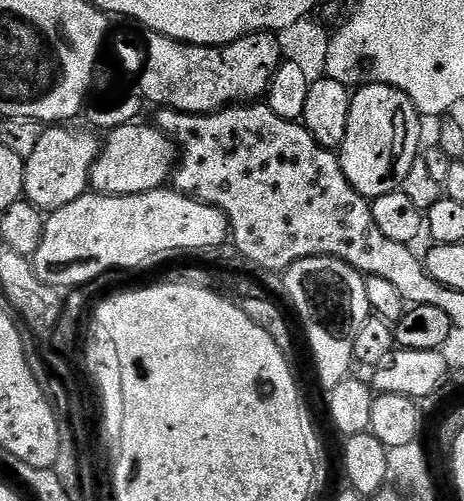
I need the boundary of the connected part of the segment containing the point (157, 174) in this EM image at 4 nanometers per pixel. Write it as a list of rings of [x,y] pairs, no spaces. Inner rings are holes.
[[[134,121],[104,136],[103,146],[93,162],[89,181],[99,195],[142,195],[164,188],[175,170],[175,144],[156,126]]]

